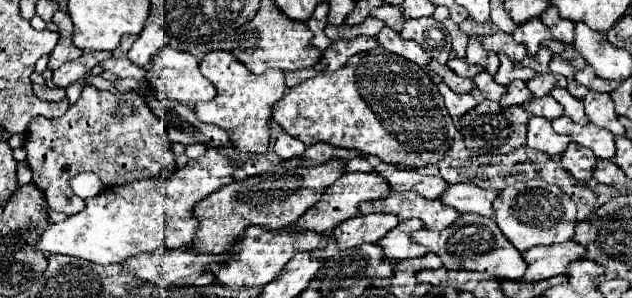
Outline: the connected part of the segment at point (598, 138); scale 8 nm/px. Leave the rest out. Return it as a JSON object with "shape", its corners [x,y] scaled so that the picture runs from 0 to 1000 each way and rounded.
{"shape":[[[889,386],[880,406],[873,406],[873,426],[880,446],[902,453],[905,473],[937,500],[946,534],[965,534],[972,513],[972,453],[953,426],[943,426],[940,413],[915,419],[899,386]]]}

